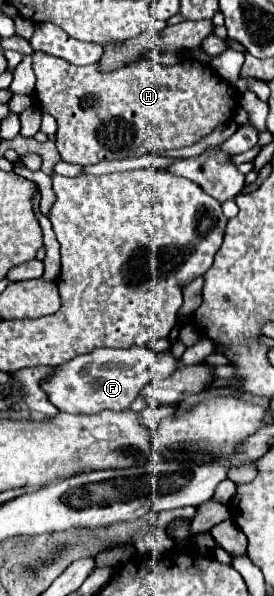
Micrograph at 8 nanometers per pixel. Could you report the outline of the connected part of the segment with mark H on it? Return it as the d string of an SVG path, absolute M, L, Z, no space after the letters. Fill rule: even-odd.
M34 51L32 53L32 67L34 67L34 73L36 73L36 97L38 97L38 103L40 103L40 109L46 111L48 115L52 115L58 123L58 131L56 131L56 147L62 155L62 161L66 163L76 163L76 165L94 165L94 163L100 163L104 159L108 161L114 161L114 159L130 159L130 157L140 157L140 155L146 155L146 153L154 153L154 151L170 151L170 149L180 149L180 147L188 147L188 145L194 145L198 141L202 141L204 137L208 137L216 127L224 125L224 123L230 123L232 117L234 117L234 111L238 107L238 91L232 83L224 81L216 71L210 69L210 65L206 63L200 63L200 61L180 61L176 65L162 65L162 63L154 63L154 61L146 61L146 59L140 59L140 61L132 61L128 65L124 65L122 69L114 69L114 71L100 71L98 69L98 63L92 63L92 65L82 65L82 67L76 67L76 65L70 65L66 59L62 57L54 57L54 55L48 55L48 53L42 53L42 51Z

